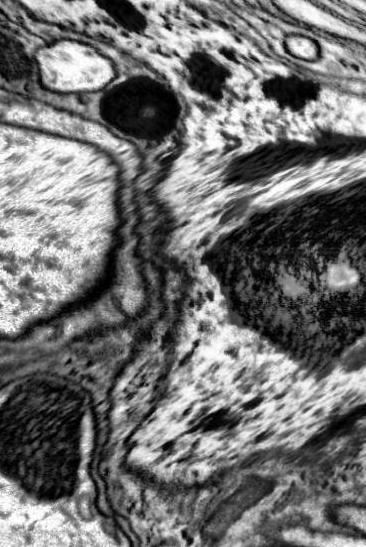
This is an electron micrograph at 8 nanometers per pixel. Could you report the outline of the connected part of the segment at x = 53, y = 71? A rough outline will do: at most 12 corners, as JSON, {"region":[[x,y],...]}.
{"region":[[58,40],[36,52],[40,84],[60,94],[102,90],[112,62]]}

